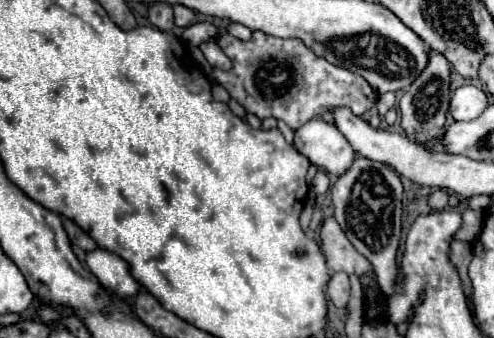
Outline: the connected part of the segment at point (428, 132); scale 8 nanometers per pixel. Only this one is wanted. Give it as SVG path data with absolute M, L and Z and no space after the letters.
M429 51L431 63L425 67L423 75L415 79L415 83L403 93L399 105L401 105L401 127L409 137L413 137L419 143L425 141L437 141L443 135L445 127L445 115L449 111L449 63L443 59L443 55Z

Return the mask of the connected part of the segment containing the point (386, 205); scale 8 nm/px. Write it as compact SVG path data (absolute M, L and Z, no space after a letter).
M357 155L351 169L335 181L331 195L335 221L339 223L347 239L353 243L353 247L373 263L383 293L391 295L395 291L397 277L395 253L401 237L401 197L403 197L403 185L397 173L389 165Z

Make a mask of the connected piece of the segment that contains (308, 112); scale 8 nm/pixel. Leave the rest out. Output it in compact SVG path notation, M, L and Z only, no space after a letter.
M253 31L249 41L235 39L229 33L219 35L217 45L231 59L233 67L231 67L231 71L215 69L213 77L229 91L229 95L233 99L237 99L249 113L255 113L259 119L265 119L265 117L283 119L295 131L305 121L309 121L313 117L319 117L319 115L323 115L329 109L349 107L355 115L363 115L375 105L377 95L375 95L375 91L369 87L369 83L361 75L355 75L355 73L351 73L347 69L335 67L327 59L317 57L309 47L303 45L301 39L295 39L295 37L293 39L277 39L277 37L271 37L271 35L263 33L263 31Z

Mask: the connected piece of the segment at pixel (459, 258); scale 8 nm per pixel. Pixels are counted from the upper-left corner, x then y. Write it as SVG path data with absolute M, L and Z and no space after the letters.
M453 241L451 243L451 261L461 275L461 281L463 281L467 299L469 299L469 307L471 307L471 279L467 275L467 267L469 267L471 257L473 257L473 249L469 243L465 243L465 241Z

